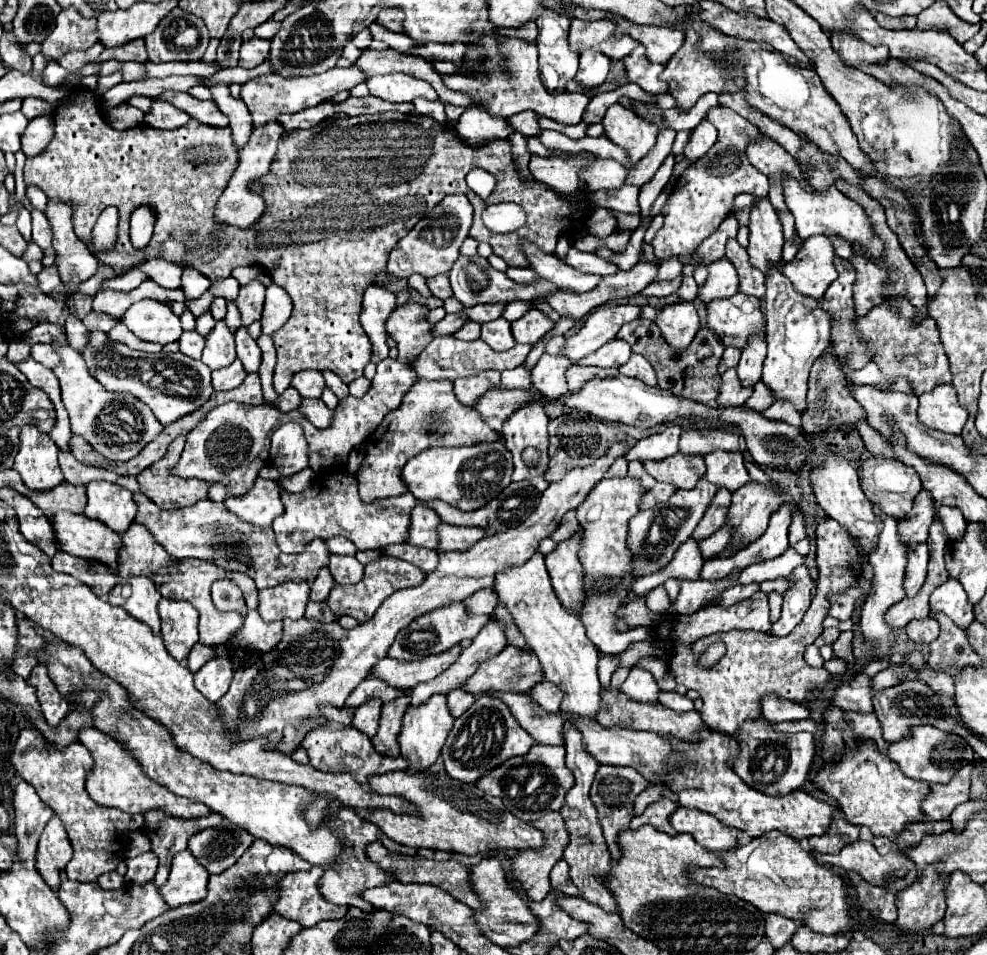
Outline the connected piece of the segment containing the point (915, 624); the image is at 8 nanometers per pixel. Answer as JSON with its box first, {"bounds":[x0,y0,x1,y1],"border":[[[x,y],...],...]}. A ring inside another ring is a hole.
{"bounds":[907,617,939,643],"border":[[[933,617],[915,619],[907,627],[907,637],[915,643],[933,643],[939,637],[939,623]]]}

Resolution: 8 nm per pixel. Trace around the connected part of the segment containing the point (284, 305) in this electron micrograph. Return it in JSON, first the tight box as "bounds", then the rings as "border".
{"bounds":[263,283,291,333],"border":[[[275,283],[267,287],[267,297],[265,297],[265,307],[263,307],[263,333],[275,333],[287,319],[291,317],[291,297],[287,291]]]}

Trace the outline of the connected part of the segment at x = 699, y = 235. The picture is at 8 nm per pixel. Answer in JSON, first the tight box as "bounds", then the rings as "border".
{"bounds":[653,105,769,259],"border":[[[723,105],[711,107],[707,113],[707,119],[717,127],[719,137],[717,143],[709,149],[707,155],[697,159],[677,181],[677,187],[665,207],[661,209],[661,215],[665,217],[663,227],[657,231],[653,239],[653,249],[657,259],[667,259],[669,255],[691,255],[693,249],[709,237],[721,221],[727,217],[733,197],[739,193],[751,193],[751,195],[767,195],[769,191],[769,179],[767,175],[759,173],[745,155],[745,149],[751,141],[755,141],[755,125],[751,125],[745,117],[739,117],[733,109],[727,109]]]}

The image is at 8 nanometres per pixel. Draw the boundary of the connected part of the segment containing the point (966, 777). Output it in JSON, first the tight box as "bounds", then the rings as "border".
{"bounds":[923,765,971,821],"border":[[[971,765],[959,769],[959,773],[947,785],[931,785],[931,795],[925,797],[923,813],[935,821],[949,819],[953,809],[971,799]]]}

